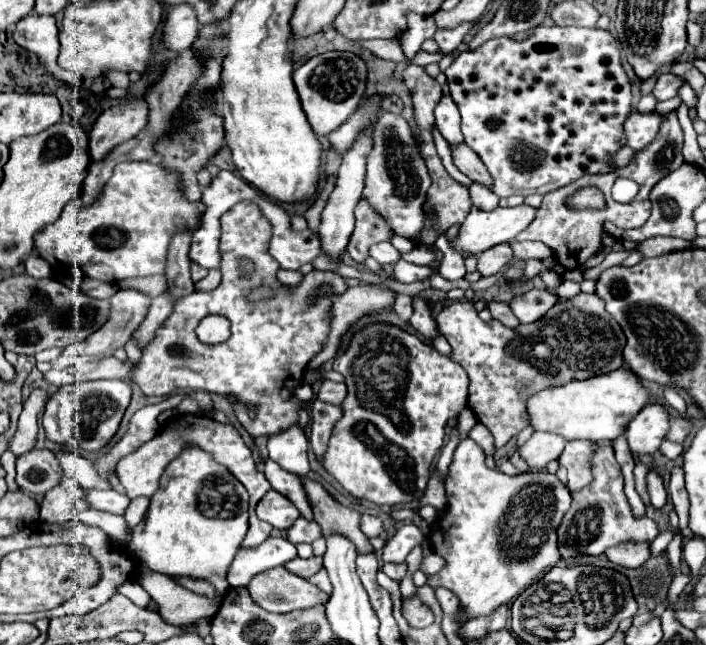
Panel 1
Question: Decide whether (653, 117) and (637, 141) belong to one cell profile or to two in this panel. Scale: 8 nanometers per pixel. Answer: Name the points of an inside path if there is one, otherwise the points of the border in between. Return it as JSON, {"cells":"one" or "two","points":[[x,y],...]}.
{"cells":"one","points":[[641,128]]}

